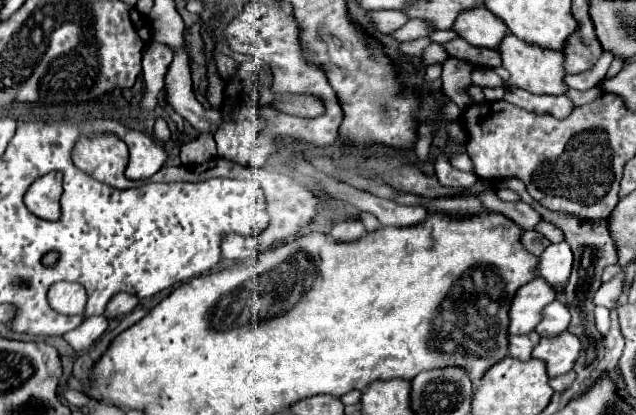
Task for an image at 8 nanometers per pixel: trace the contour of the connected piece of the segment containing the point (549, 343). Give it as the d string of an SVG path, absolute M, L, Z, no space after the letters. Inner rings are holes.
M564 331L560 337L540 339L540 343L532 351L532 357L542 359L546 363L550 377L558 377L574 367L578 353L580 353L578 337Z

